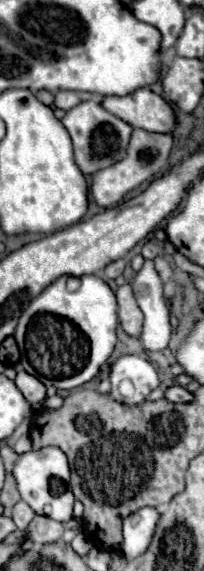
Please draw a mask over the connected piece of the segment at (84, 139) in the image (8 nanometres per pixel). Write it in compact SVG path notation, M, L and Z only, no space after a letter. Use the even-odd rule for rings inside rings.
M84 101L76 107L72 107L66 117L62 119L64 127L68 129L72 143L74 143L74 157L76 157L76 165L80 167L80 171L84 175L92 175L116 161L120 161L124 157L132 127L128 123L124 123L122 119L118 119L116 115L112 115L110 111L106 111L102 107L102 103L98 101Z

